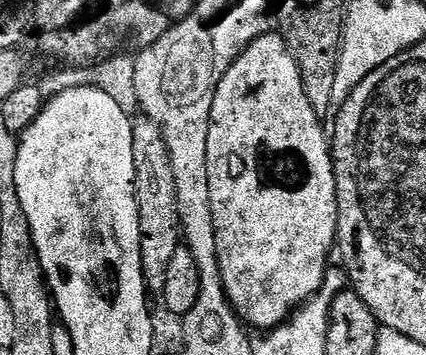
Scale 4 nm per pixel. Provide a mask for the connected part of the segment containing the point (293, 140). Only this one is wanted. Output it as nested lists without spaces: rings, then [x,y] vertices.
[[[279,34],[260,36],[239,56],[226,70],[222,82],[218,82],[218,90],[214,94],[214,106],[210,110],[210,134],[206,138],[206,170],[210,178],[210,210],[214,214],[214,234],[218,246],[218,266],[224,289],[228,295],[228,303],[249,329],[271,330],[283,324],[295,313],[300,305],[314,295],[322,282],[324,274],[330,267],[328,255],[333,255],[336,244],[336,175],[332,165],[330,140],[326,128],[320,125],[321,117],[310,106],[310,98],[306,98],[306,90],[302,86],[302,78],[298,66],[292,57],[292,51],[286,46],[284,37]]]

